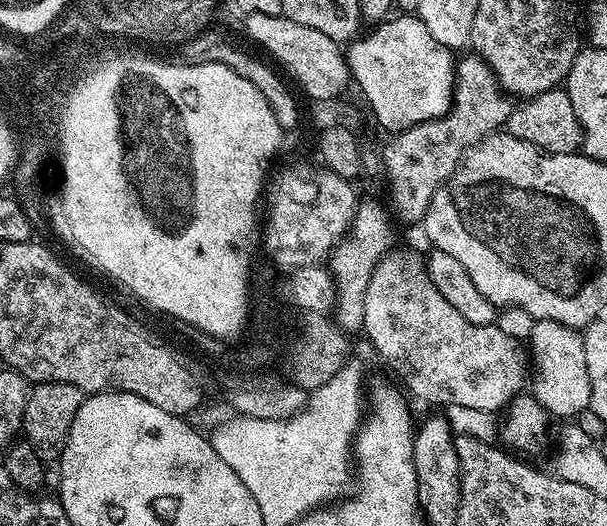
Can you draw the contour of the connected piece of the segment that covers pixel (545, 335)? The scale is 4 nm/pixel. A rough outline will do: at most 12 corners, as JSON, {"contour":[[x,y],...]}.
{"contour":[[535,320],[532,395],[551,418],[590,407],[582,333]]}

